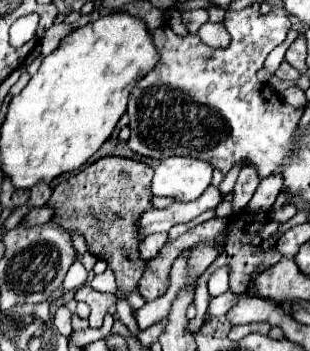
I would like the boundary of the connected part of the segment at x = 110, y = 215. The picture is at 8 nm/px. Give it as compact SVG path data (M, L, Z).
M119 157L119 161L99 159L89 167L81 169L77 175L71 175L69 179L61 181L47 203L47 207L55 209L53 221L65 227L67 231L77 229L85 237L87 249L99 259L105 259L117 277L119 285L117 295L95 293L93 289L77 289L75 293L77 301L85 301L91 307L89 327L93 329L103 325L107 309L115 305L117 299L125 299L125 293L137 289L137 283L143 275L145 261L139 257L141 237L137 233L137 219L147 207L151 207L149 203L151 177L153 169L141 161L123 157Z

